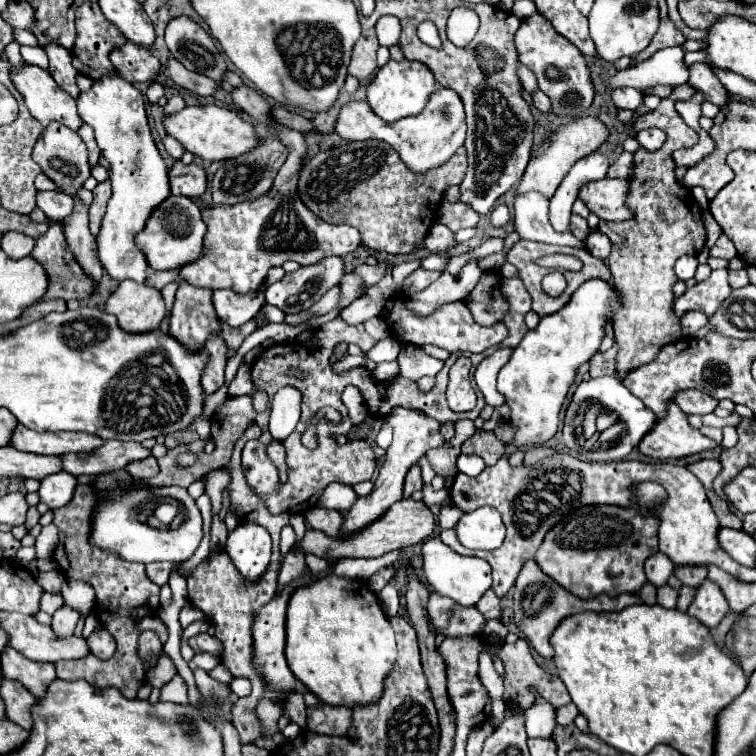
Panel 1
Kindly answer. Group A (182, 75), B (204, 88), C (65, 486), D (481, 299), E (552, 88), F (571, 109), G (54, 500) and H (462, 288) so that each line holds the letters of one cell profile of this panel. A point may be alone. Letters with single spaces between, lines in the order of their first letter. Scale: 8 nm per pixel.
A B
C G
D
E F
H

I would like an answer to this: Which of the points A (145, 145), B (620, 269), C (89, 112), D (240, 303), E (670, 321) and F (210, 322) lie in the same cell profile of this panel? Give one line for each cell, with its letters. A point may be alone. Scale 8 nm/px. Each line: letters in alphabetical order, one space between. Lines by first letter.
A C
B E
D
F

